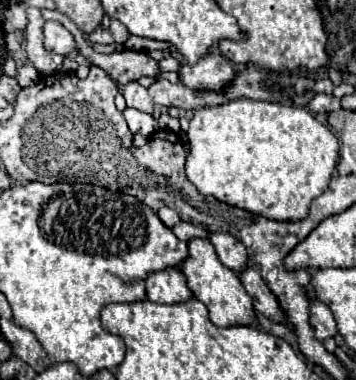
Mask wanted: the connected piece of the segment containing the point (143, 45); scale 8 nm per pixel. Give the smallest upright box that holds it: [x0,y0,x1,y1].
[124,35,170,51]

